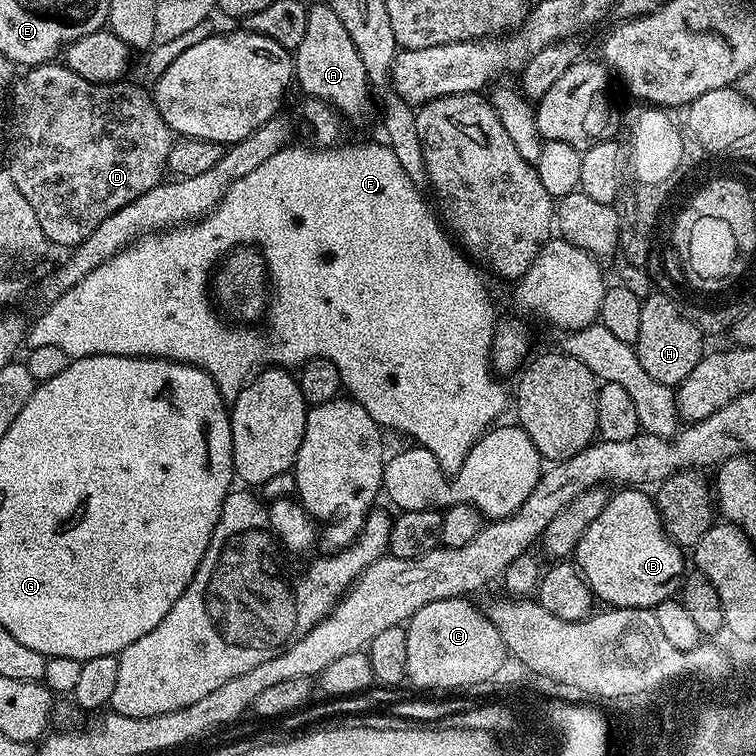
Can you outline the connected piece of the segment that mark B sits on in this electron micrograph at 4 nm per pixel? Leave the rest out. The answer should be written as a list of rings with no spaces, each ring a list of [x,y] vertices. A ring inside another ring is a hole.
[[[624,486],[613,491],[608,497],[606,510],[590,522],[586,534],[582,534],[582,542],[578,542],[574,553],[574,564],[584,575],[588,588],[592,591],[601,605],[613,608],[650,608],[664,600],[673,599],[679,593],[680,586],[684,582],[686,567],[684,568],[684,556],[679,544],[675,544],[668,531],[664,529],[664,523],[660,517],[660,511],[656,508],[655,499],[648,496],[647,491],[636,486]]]

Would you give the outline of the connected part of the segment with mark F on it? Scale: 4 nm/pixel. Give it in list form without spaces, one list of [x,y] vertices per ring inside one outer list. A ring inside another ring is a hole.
[[[387,143],[380,144],[352,144],[349,148],[332,146],[325,150],[312,148],[295,148],[289,146],[274,154],[274,158],[266,158],[262,166],[250,170],[238,182],[234,182],[226,190],[226,194],[220,200],[219,206],[213,212],[203,216],[201,220],[183,225],[179,228],[157,230],[147,236],[141,236],[139,240],[133,240],[127,248],[124,248],[114,258],[102,262],[82,282],[78,282],[58,302],[54,302],[48,308],[39,313],[40,317],[31,321],[26,337],[31,347],[58,346],[58,350],[66,350],[70,358],[82,356],[149,356],[159,360],[173,360],[183,364],[192,364],[202,369],[214,380],[214,386],[222,394],[226,402],[238,398],[238,394],[248,383],[250,377],[257,370],[265,366],[279,366],[289,370],[299,369],[300,365],[314,358],[326,358],[338,366],[340,383],[343,391],[351,399],[357,400],[374,418],[374,422],[381,429],[393,428],[404,436],[409,436],[409,441],[415,442],[419,447],[430,450],[434,458],[438,458],[440,469],[446,474],[454,474],[459,468],[469,463],[472,445],[489,431],[501,419],[500,415],[510,408],[510,392],[503,388],[494,375],[494,369],[490,363],[492,358],[492,339],[498,327],[496,312],[488,301],[488,292],[484,289],[484,282],[472,266],[471,259],[463,260],[460,257],[461,249],[448,241],[446,233],[440,229],[438,221],[432,217],[428,204],[424,201],[421,189],[410,178],[406,178],[406,170],[394,158],[394,150]],[[340,208],[348,208],[348,216],[340,216]],[[237,246],[255,246],[260,255],[266,261],[266,271],[270,281],[270,305],[266,313],[268,325],[260,326],[233,326],[222,319],[221,313],[214,307],[213,297],[210,295],[210,277],[221,259],[228,255]]]

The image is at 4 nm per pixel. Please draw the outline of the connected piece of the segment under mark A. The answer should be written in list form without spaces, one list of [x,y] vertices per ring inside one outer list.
[[[322,2],[313,3],[306,18],[306,34],[301,44],[294,49],[294,80],[305,93],[305,97],[326,102],[336,109],[341,117],[353,116],[360,120],[371,108],[374,108],[374,97],[366,74],[366,66],[362,66],[362,58],[358,58],[358,50],[354,50],[354,42],[350,42],[350,34],[346,34],[346,26],[342,26],[342,18],[330,10]]]

